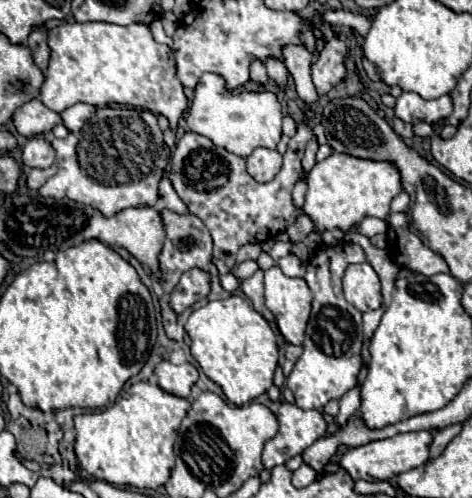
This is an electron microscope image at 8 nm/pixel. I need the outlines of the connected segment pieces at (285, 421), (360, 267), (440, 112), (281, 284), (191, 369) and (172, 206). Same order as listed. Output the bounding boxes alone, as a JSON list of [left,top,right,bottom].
[[263,402,327,470],[343,264,381,312],[395,92,451,124],[265,266,311,346],[155,360,197,396],[154,176,187,214]]

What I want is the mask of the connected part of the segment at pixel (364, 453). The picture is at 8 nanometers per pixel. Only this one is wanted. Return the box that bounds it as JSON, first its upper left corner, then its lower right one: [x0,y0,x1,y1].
[339,432,431,480]

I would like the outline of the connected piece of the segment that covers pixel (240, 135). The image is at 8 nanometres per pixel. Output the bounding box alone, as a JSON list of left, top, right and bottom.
[187,74,281,158]

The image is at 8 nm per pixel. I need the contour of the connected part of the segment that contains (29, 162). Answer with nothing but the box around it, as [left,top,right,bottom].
[23,138,55,168]

